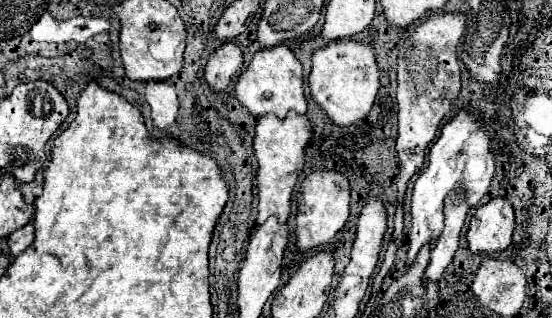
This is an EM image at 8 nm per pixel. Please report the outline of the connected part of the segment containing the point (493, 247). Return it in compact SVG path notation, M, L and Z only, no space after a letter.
M492 198L480 206L468 226L472 254L496 254L508 248L514 232L514 208L506 198Z

